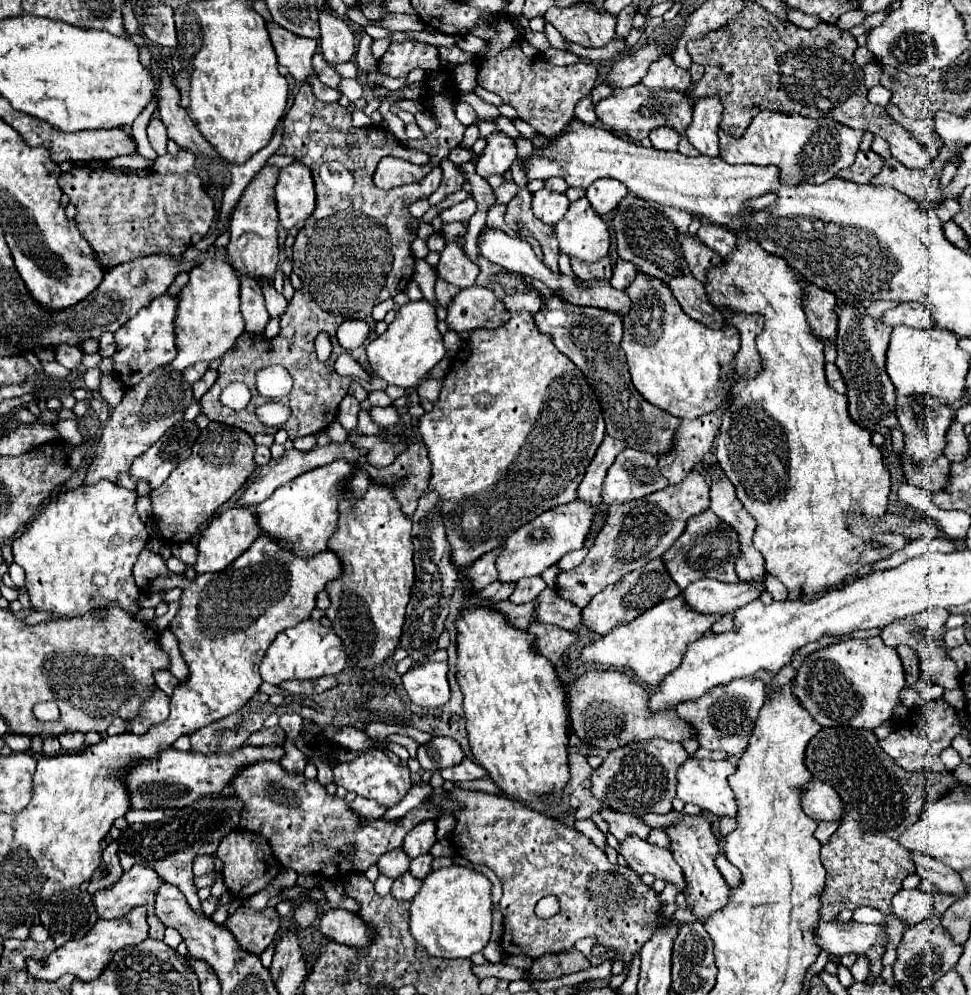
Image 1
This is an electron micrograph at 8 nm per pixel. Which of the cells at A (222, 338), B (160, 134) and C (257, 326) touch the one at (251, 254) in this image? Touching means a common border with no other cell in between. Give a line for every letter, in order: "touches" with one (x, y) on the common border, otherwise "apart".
A: touches (232, 266)
B: apart
C: touches (248, 276)

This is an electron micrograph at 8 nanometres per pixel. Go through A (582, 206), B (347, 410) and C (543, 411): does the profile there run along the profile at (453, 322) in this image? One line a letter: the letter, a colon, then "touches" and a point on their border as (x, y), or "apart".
A: apart
B: apart
C: touches (500, 302)

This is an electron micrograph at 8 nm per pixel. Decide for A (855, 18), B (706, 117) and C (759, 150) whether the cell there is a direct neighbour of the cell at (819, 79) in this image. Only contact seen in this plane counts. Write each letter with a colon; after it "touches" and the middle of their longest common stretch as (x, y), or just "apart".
A: touches (841, 28)
B: touches (721, 103)
C: touches (791, 113)

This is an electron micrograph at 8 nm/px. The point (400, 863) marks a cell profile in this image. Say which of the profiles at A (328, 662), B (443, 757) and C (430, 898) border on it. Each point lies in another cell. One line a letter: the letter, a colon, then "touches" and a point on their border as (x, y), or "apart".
A: apart
B: apart
C: apart

